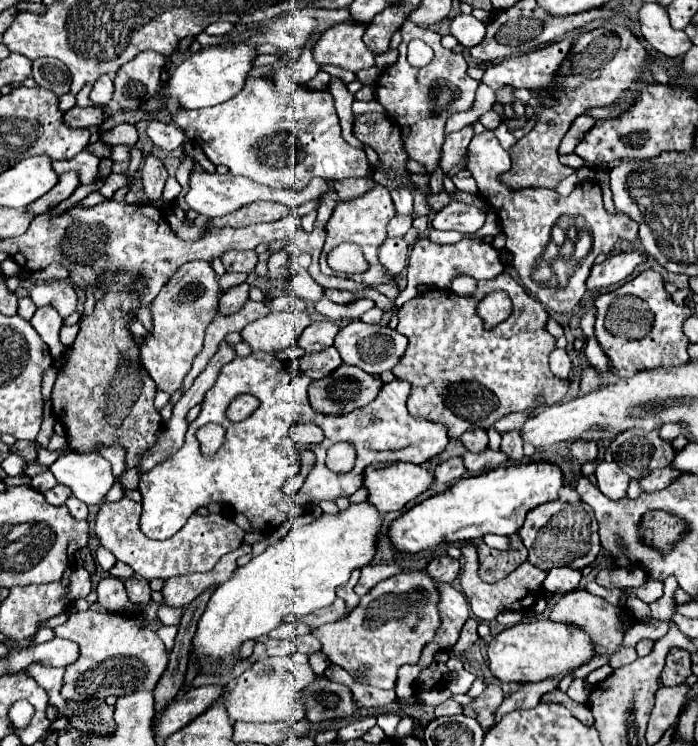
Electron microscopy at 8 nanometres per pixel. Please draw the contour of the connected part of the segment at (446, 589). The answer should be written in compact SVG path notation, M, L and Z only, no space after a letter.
M438 582L438 592L440 592L440 600L438 600L440 628L434 636L434 642L430 642L422 650L420 666L430 664L430 660L434 658L434 652L450 650L458 642L458 636L460 636L464 622L470 618L468 600L460 590L456 590L452 584Z

